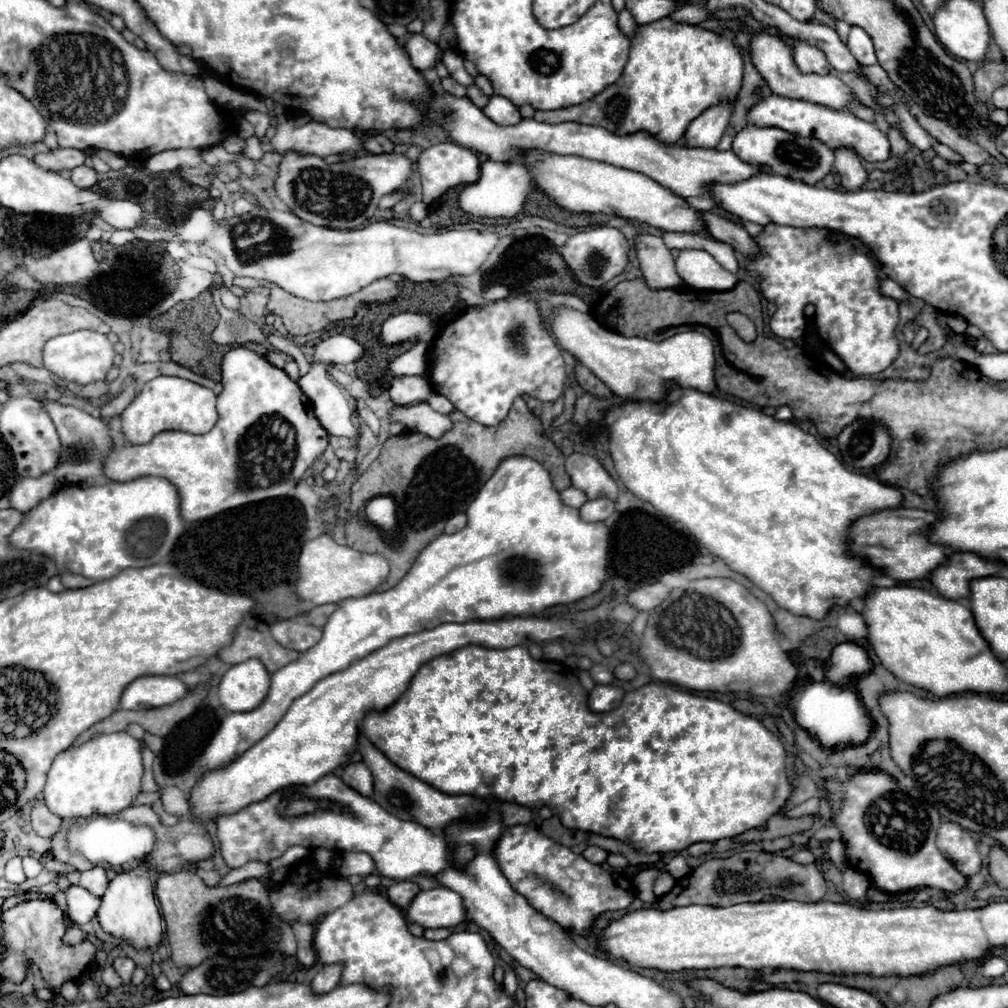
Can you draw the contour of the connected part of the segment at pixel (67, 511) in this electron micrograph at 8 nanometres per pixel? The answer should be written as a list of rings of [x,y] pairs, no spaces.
[[[142,477],[102,487],[68,485],[28,511],[24,523],[10,535],[10,543],[56,559],[60,573],[68,567],[88,579],[104,581],[122,569],[162,561],[182,533],[180,493],[176,487],[168,479]]]

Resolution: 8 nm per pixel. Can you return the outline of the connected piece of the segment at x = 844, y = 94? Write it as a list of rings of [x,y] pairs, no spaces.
[[[758,33],[758,35],[754,35],[750,45],[752,45],[750,55],[752,55],[752,61],[754,61],[756,69],[760,71],[760,75],[766,81],[766,85],[776,95],[818,103],[818,105],[824,105],[824,107],[830,107],[830,109],[836,109],[836,111],[846,111],[846,113],[852,113],[854,117],[864,119],[868,123],[876,121],[876,111],[872,107],[860,103],[860,99],[854,95],[854,91],[844,81],[840,81],[836,75],[832,75],[832,73],[828,73],[828,75],[814,75],[814,73],[804,75],[804,73],[800,73],[796,63],[794,63],[794,59],[792,59],[790,49],[786,47],[786,43],[778,35]]]

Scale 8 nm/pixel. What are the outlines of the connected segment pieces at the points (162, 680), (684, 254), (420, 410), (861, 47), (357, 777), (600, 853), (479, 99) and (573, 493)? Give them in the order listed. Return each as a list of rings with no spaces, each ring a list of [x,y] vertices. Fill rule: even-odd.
[[[150,675],[132,681],[122,699],[120,707],[132,711],[146,711],[156,707],[166,707],[168,703],[176,703],[188,695],[188,685],[182,683],[178,677],[164,677],[164,675]]]
[[[684,249],[676,259],[676,271],[694,289],[728,291],[738,283],[730,271],[726,271],[708,251]]]
[[[428,403],[398,407],[392,413],[392,419],[404,423],[410,431],[420,431],[432,439],[440,439],[440,435],[444,435],[444,431],[452,429],[450,417],[434,411]]]
[[[852,27],[846,47],[850,47],[850,53],[856,57],[860,65],[874,65],[878,61],[870,35],[860,27]]]
[[[350,763],[350,765],[346,765],[342,779],[352,789],[360,791],[360,795],[364,795],[364,797],[372,795],[372,787],[374,787],[372,773],[368,771],[368,767],[364,763]]]
[[[588,847],[588,849],[582,853],[582,857],[586,857],[590,863],[598,863],[598,865],[602,865],[602,863],[606,863],[608,853],[606,853],[604,849],[600,849],[600,847]]]
[[[476,85],[468,87],[468,99],[472,99],[472,103],[474,103],[476,107],[480,107],[480,109],[484,109],[484,107],[488,105],[488,97],[486,97]]]
[[[568,487],[568,489],[564,489],[562,493],[562,501],[566,503],[566,505],[570,505],[570,507],[582,507],[586,501],[588,501],[588,495],[584,495],[584,491],[580,491],[580,489],[576,489],[576,487]]]

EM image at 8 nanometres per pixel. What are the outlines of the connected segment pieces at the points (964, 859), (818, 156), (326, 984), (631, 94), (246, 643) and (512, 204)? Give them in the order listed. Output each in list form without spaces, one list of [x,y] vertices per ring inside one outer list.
[[[944,821],[938,829],[936,843],[938,843],[938,849],[954,863],[954,867],[962,875],[970,877],[980,871],[982,857],[978,853],[978,845],[974,837],[968,831],[964,831],[958,823]]]
[[[746,125],[734,139],[732,151],[748,163],[758,163],[758,165],[768,165],[776,175],[784,175],[796,181],[804,181],[808,185],[814,185],[824,179],[826,173],[832,171],[834,167],[834,153],[820,143],[818,139],[810,137],[798,137],[794,133],[788,133],[778,127],[756,127],[756,125]]]
[[[326,965],[326,967],[322,967],[316,973],[316,977],[312,979],[312,983],[310,983],[312,991],[316,995],[324,995],[324,993],[330,993],[332,989],[336,989],[336,985],[340,981],[340,971],[342,971],[340,965]]]
[[[660,19],[650,25],[638,27],[636,37],[632,39],[630,59],[622,71],[622,77],[598,93],[594,99],[584,101],[580,105],[556,109],[556,111],[536,111],[534,119],[544,123],[562,123],[576,121],[588,123],[594,127],[604,127],[606,131],[616,131],[616,135],[632,135],[632,131],[648,131],[656,135],[656,139],[664,139],[664,143],[678,143],[692,119],[702,115],[708,107],[716,103],[736,103],[740,99],[742,87],[742,57],[732,41],[724,35],[700,29],[698,25],[674,23],[672,19]]]
[[[250,617],[238,627],[232,645],[222,649],[218,657],[226,663],[242,663],[256,657],[266,665],[268,673],[276,673],[280,667],[292,663],[298,657],[298,651],[278,645],[272,639],[268,625]]]
[[[486,161],[480,169],[480,179],[472,185],[466,185],[460,193],[460,207],[478,217],[516,217],[526,201],[532,181],[528,171],[520,163],[496,163]]]

